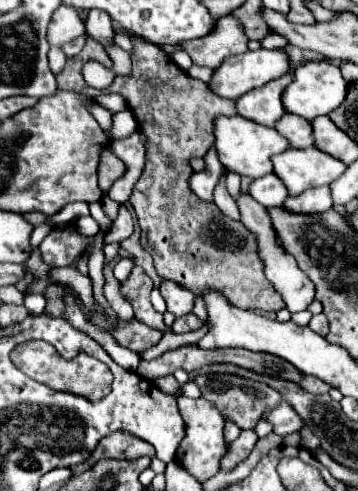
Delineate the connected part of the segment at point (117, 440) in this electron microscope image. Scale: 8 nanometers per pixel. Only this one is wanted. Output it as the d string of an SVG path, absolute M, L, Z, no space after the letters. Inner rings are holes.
M116 431L114 435L108 435L106 439L102 439L96 447L96 451L80 465L72 467L72 475L80 475L84 471L88 471L94 463L98 463L100 459L138 459L138 457L154 457L154 447L150 447L150 443L136 439L132 435L126 435L122 431Z

